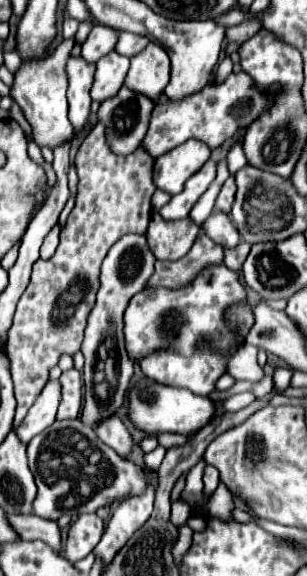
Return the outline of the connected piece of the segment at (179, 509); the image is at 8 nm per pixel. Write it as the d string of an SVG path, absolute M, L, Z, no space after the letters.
M172 502L172 514L170 514L170 522L174 526L182 526L188 518L190 518L190 506L184 502Z

